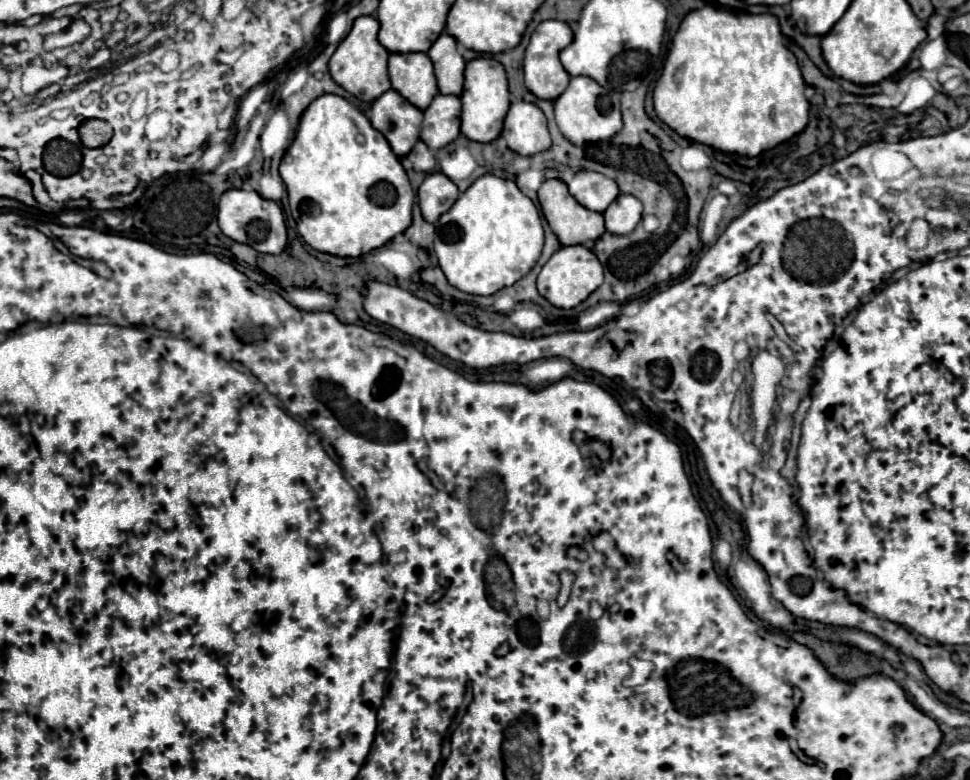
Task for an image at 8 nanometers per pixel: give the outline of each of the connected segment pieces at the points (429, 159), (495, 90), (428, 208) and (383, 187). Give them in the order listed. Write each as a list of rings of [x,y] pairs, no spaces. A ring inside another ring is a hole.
[[[421,140],[415,144],[415,148],[409,152],[407,158],[413,162],[413,168],[417,172],[431,172],[435,168],[435,158],[433,158],[431,150],[427,148],[427,144]]]
[[[475,58],[467,62],[465,68],[465,86],[463,86],[463,114],[461,114],[461,132],[473,142],[491,142],[503,130],[503,120],[509,110],[509,88],[505,68],[493,58]]]
[[[441,172],[429,174],[419,186],[417,194],[419,194],[419,206],[423,212],[423,218],[431,224],[437,222],[439,216],[445,214],[459,198],[457,186]]]
[[[323,94],[309,104],[301,116],[297,136],[281,160],[279,172],[289,192],[289,206],[297,222],[297,230],[301,238],[317,252],[341,258],[357,258],[381,248],[393,236],[411,226],[415,192],[399,158],[393,154],[383,134],[379,134],[371,122],[341,96]]]

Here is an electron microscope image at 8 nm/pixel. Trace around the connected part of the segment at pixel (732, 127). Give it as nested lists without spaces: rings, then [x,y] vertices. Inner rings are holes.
[[[705,6],[689,12],[671,39],[663,74],[653,90],[653,104],[659,120],[683,138],[721,152],[759,156],[807,126],[809,102],[803,92],[805,82],[797,58],[783,44],[783,34],[773,14],[745,14]]]

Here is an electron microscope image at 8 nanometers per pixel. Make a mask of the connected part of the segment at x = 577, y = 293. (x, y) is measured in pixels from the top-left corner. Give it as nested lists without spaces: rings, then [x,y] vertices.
[[[563,246],[559,248],[549,262],[543,266],[537,278],[537,290],[543,298],[547,298],[557,308],[575,308],[581,304],[591,292],[595,292],[603,284],[603,266],[597,256],[585,246]]]

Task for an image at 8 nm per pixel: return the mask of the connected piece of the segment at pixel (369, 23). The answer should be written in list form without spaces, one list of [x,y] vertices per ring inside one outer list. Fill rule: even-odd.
[[[359,16],[353,22],[353,28],[347,34],[347,38],[337,46],[335,54],[329,60],[331,78],[341,88],[345,88],[349,94],[353,94],[363,102],[373,102],[375,98],[379,98],[383,92],[391,88],[391,82],[387,76],[389,52],[379,44],[377,32],[379,32],[379,22],[373,16]]]

